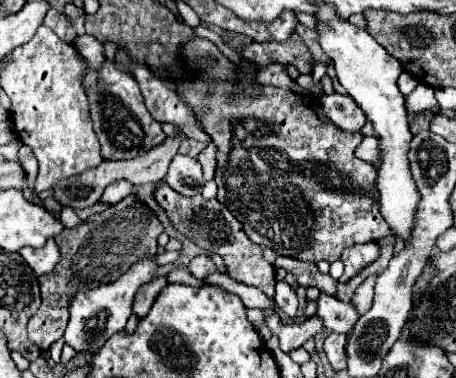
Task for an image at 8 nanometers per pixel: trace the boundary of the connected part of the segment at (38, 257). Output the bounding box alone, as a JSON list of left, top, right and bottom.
[19,239,59,275]

